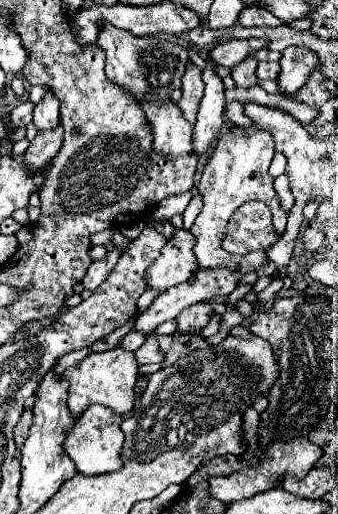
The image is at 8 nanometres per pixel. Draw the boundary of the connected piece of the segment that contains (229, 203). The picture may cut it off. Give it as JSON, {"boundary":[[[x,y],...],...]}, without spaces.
{"boundary":[[[233,126],[231,130],[227,130],[215,142],[215,146],[213,146],[213,150],[209,154],[209,160],[207,160],[207,164],[203,168],[199,186],[197,186],[199,194],[203,196],[205,206],[203,206],[201,214],[197,216],[193,228],[191,228],[193,236],[197,238],[197,246],[193,250],[195,250],[195,256],[197,256],[201,268],[227,266],[231,270],[247,274],[247,272],[253,272],[253,270],[257,270],[259,266],[265,264],[267,256],[265,256],[263,248],[253,250],[253,252],[245,254],[245,256],[239,256],[239,254],[225,252],[223,246],[221,246],[221,240],[223,240],[223,234],[225,234],[225,228],[227,228],[227,222],[229,222],[231,214],[241,204],[245,204],[249,200],[261,200],[261,202],[265,202],[271,208],[273,230],[277,232],[277,236],[285,234],[287,216],[281,210],[279,196],[273,190],[273,180],[267,174],[269,164],[273,160],[273,154],[275,154],[275,150],[273,150],[273,138],[271,138],[271,134],[267,130],[257,128],[257,126],[249,126],[249,128]]]}

